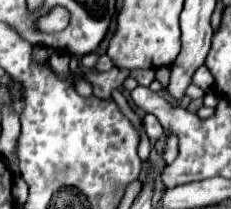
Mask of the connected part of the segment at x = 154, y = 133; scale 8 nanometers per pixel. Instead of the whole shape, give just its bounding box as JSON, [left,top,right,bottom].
[143,115,163,141]

